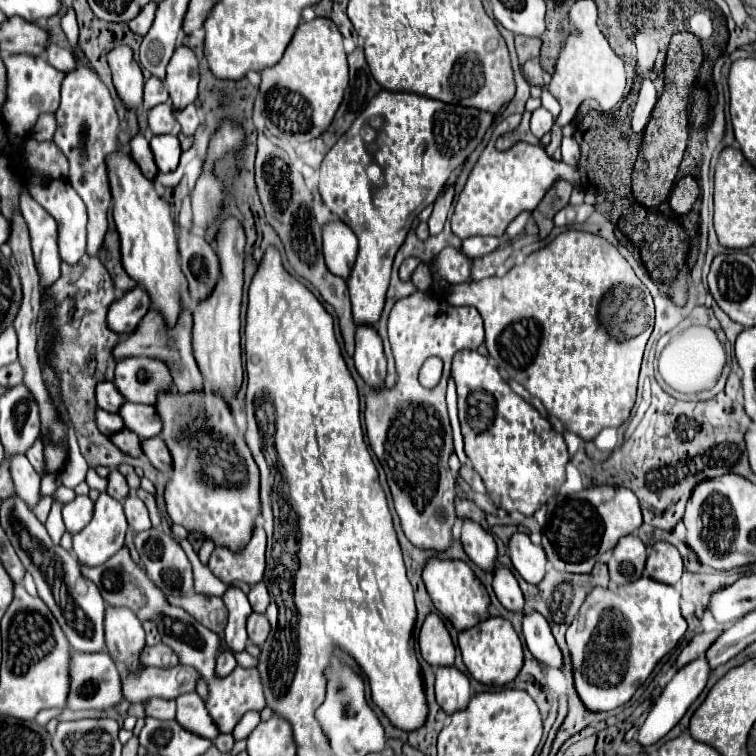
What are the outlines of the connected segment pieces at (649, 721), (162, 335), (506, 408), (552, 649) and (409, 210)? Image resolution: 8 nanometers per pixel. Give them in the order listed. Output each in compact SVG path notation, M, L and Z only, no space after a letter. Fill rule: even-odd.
M699 657L687 665L683 665L681 669L677 669L677 673L673 675L673 679L667 683L667 687L663 689L661 697L657 699L649 713L649 717L645 719L641 731L639 731L639 737L637 737L637 743L647 747L647 745L653 745L657 743L659 739L663 739L677 723L679 719L685 715L685 711L689 709L689 705L699 697L699 693L705 689L707 685L707 677L709 677L709 663L705 657Z
M183 307L183 313L177 321L177 325L173 329L167 329L163 323L163 317L159 311L149 311L143 319L141 325L137 325L137 329L133 333L127 335L125 341L119 341L119 345L115 345L113 353L115 359L125 359L125 357L155 357L161 359L171 371L175 388L179 393L187 393L187 391L201 391L203 385L203 377L195 359L193 359L193 351L191 351L191 327L193 327L193 319L187 307Z
M459 351L453 359L451 373L457 383L465 453L473 469L481 475L489 497L507 513L519 511L533 515L565 483L569 453L563 435L533 405L519 397L487 357L477 351Z
M531 611L529 615L525 615L523 617L523 635L525 635L529 651L533 653L533 657L539 663L561 669L563 653L561 653L555 637L551 635L551 629L543 615L539 615L537 611Z
M383 89L367 103L349 131L329 149L319 169L319 193L329 211L351 227L359 239L359 255L347 281L355 325L375 327L379 323L393 257L405 241L413 219L437 199L449 173L471 155L491 123L493 115L485 111L449 105L417 93L391 93Z

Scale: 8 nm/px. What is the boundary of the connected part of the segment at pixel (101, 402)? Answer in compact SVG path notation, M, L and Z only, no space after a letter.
M101 381L95 387L95 401L97 401L97 407L101 407L101 409L105 409L109 413L117 413L119 407L125 403L121 393L109 381Z

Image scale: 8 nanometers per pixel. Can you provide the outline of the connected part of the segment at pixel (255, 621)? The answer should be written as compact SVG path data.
M251 613L251 617L247 619L247 633L249 633L249 639L261 647L263 641L267 639L269 635L269 621L265 615L259 615L259 613Z

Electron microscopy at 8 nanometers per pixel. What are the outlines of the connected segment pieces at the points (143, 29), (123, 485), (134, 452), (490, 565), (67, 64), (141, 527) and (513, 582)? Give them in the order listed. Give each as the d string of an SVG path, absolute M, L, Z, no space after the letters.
M147 3L147 5L139 11L139 15L137 15L135 19L131 19L131 23L127 23L129 29L131 29L135 35L145 35L145 33L149 31L153 19L155 19L155 9L157 9L155 3Z
M111 471L109 477L107 477L109 485L107 485L107 493L117 499L117 501L123 501L127 495L129 495L129 485L125 481L125 477L119 473L119 471Z
M121 429L113 435L109 435L111 443L115 443L123 453L131 455L131 457L139 457L141 455L141 441L135 433L131 433L129 429Z
M465 521L461 531L461 543L469 559L487 573L497 569L497 543L489 531L473 521Z
M47 43L45 53L47 53L47 61L59 71L71 71L75 67L75 59L69 49L61 49L55 43Z
M131 491L131 495L123 501L123 509L125 509L125 515L127 515L129 525L131 525L135 531L147 531L147 529L151 529L151 521L149 521L147 507L145 507L145 503L135 495L135 491Z
M499 567L495 571L495 575L493 575L493 589L495 589L497 599L501 601L501 605L507 611L517 613L519 617L525 613L525 597L523 597L523 591L521 591L517 579L513 577L513 573L509 569Z

